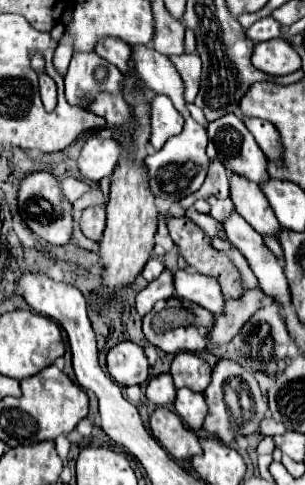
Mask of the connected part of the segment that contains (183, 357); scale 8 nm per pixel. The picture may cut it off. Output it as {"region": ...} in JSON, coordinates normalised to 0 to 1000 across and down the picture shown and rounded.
{"region":[[[600,724],[567,740],[561,773],[580,802],[613,798],[626,806],[666,810],[692,786],[692,757],[646,728]]]}

